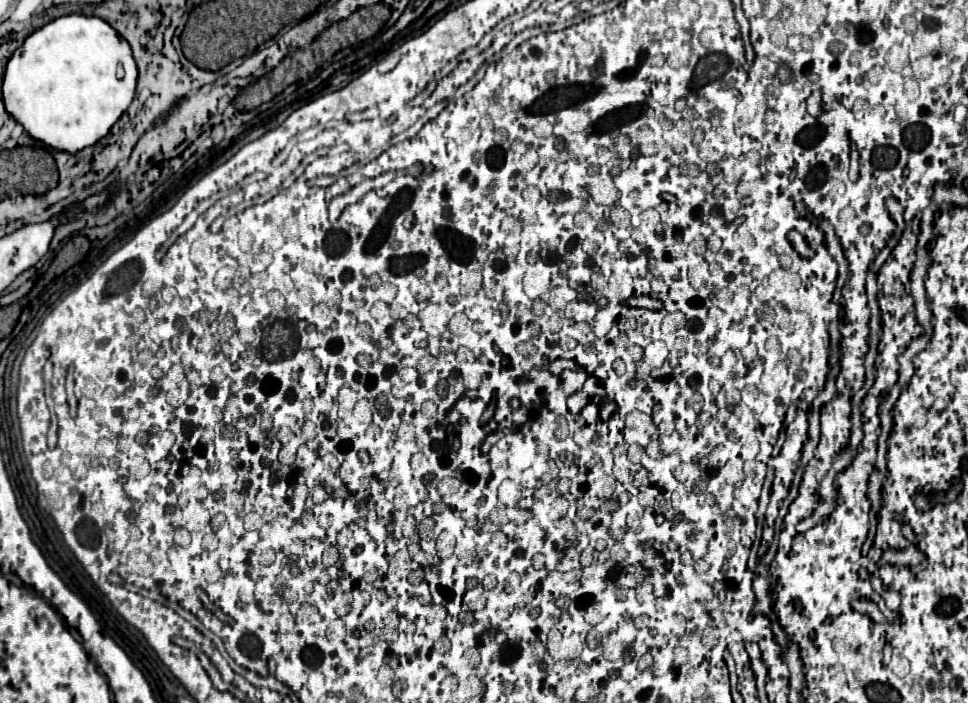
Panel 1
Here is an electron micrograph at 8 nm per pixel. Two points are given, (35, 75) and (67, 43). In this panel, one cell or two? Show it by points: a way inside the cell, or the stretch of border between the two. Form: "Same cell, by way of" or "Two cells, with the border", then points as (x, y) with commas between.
Same cell, by way of (51, 59)

